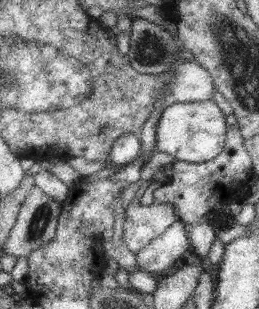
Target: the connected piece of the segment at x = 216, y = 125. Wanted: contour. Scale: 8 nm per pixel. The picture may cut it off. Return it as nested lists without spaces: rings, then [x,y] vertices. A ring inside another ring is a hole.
[[[211,99],[168,105],[156,123],[156,151],[169,153],[179,161],[202,164],[214,160],[224,150],[227,128],[225,113]]]

